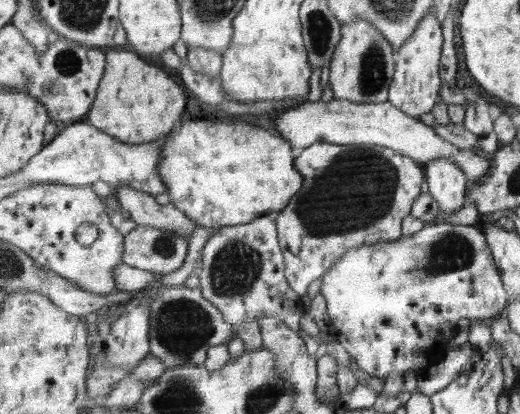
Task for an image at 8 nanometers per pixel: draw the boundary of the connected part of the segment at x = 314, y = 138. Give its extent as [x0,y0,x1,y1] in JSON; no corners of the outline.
[275,99,491,185]

